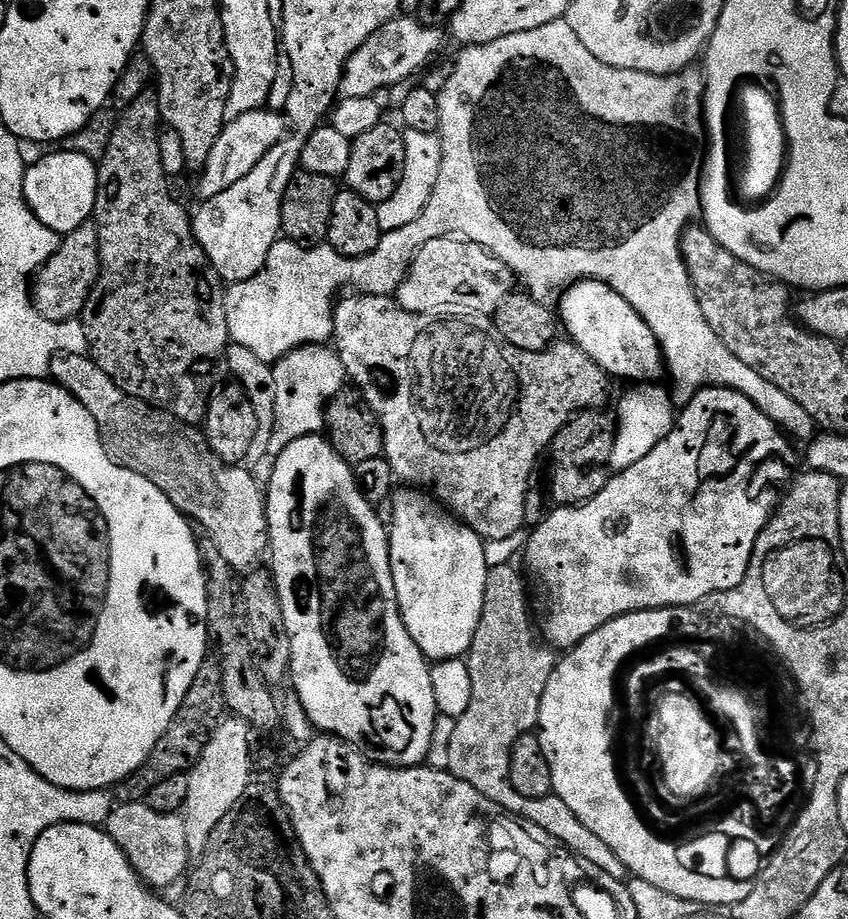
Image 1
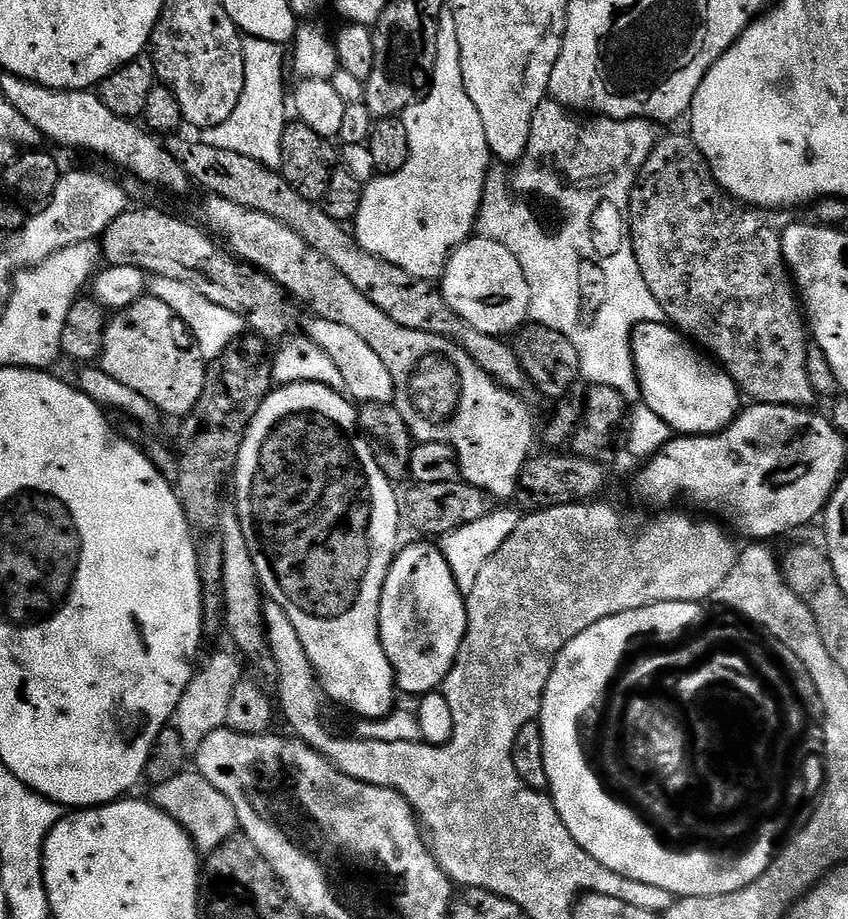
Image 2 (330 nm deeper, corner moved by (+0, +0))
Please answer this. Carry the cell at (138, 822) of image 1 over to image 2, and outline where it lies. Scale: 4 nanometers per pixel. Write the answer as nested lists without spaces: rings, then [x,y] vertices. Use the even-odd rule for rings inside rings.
[[[180,770],[177,776],[162,781],[153,790],[150,800],[166,815],[174,818],[174,822],[178,822],[178,826],[182,826],[182,830],[186,830],[197,853],[207,854],[218,850],[218,846],[222,846],[222,842],[237,835],[236,811],[230,798],[226,798],[226,794],[222,794],[222,790],[214,790],[214,786],[210,786],[210,782],[205,776],[195,770],[184,771],[188,770]]]

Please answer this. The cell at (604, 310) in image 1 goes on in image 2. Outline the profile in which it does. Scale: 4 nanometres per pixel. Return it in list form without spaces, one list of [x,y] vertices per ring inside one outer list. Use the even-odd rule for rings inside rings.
[[[667,323],[639,324],[632,329],[632,360],[640,379],[642,402],[650,406],[658,418],[665,420],[676,434],[710,436],[721,432],[736,419],[742,408],[742,393],[724,368],[711,359],[700,360],[699,354],[677,329]]]

